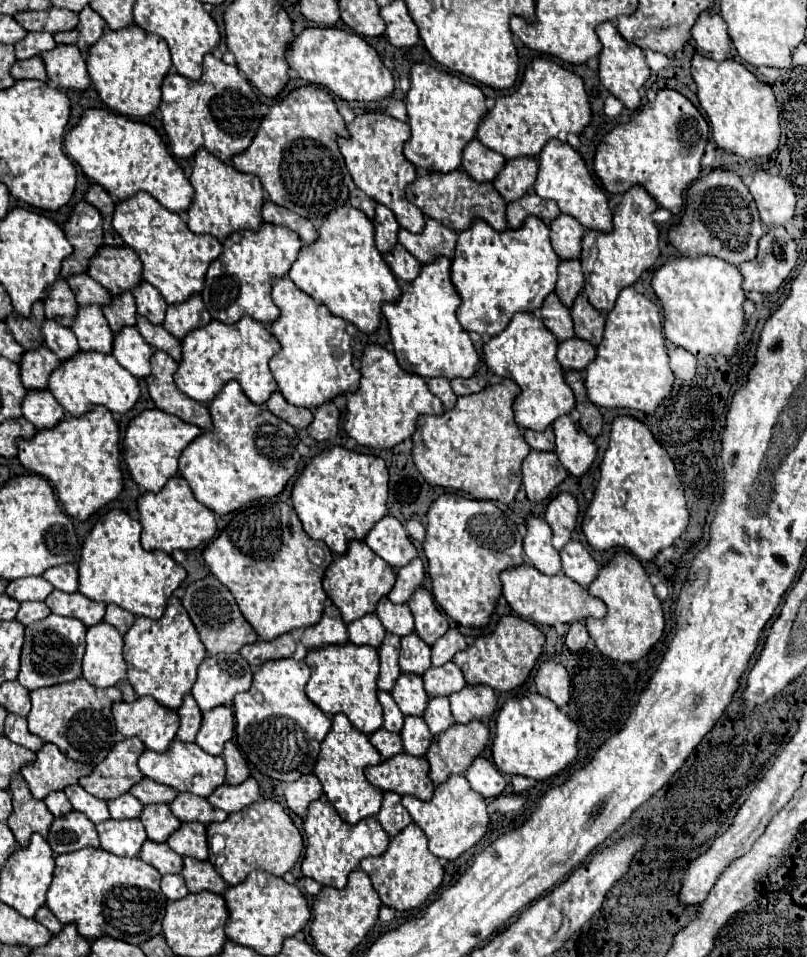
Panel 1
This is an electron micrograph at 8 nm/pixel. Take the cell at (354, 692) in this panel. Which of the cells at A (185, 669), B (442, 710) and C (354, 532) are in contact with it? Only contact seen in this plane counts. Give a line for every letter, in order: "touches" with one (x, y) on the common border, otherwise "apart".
A: apart
B: apart
C: apart

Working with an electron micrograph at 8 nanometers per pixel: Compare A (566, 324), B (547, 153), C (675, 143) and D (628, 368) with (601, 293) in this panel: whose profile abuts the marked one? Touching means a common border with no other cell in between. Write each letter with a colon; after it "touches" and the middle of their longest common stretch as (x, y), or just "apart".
A: apart
B: touches (604, 232)
C: touches (645, 190)
D: touches (616, 299)

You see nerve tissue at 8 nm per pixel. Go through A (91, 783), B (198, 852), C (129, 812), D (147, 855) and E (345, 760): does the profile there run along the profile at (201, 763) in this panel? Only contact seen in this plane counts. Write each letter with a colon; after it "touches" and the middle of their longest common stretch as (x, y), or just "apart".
A: touches (137, 763)
B: apart
C: apart
D: apart
E: apart

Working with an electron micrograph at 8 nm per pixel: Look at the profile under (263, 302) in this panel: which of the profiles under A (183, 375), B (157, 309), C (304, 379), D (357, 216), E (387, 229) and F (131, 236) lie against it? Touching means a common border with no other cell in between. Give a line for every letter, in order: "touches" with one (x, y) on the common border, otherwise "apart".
A: touches (239, 319)
B: apart
C: touches (272, 298)
D: touches (295, 260)
E: apart
F: touches (208, 268)

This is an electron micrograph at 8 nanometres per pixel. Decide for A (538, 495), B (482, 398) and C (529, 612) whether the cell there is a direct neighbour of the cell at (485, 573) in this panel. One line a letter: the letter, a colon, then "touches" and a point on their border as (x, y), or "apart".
A: apart
B: touches (469, 496)
C: touches (504, 570)

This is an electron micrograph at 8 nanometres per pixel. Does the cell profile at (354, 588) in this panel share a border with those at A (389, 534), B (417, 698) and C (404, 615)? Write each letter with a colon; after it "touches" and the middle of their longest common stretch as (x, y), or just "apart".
A: touches (379, 556)
B: apart
C: touches (378, 602)

